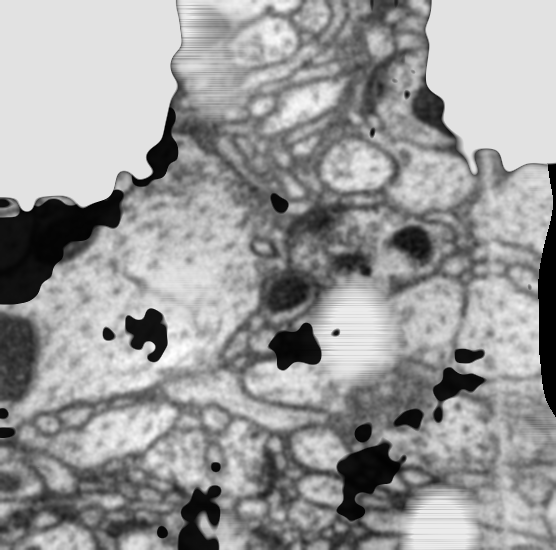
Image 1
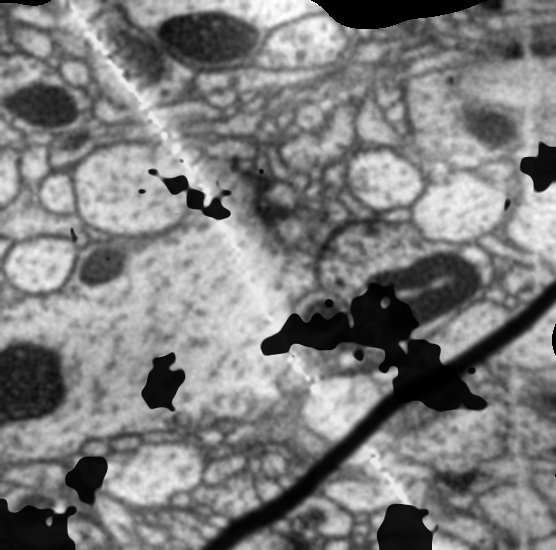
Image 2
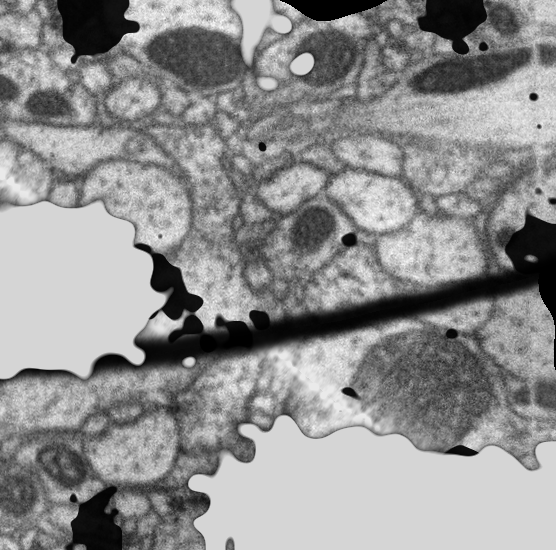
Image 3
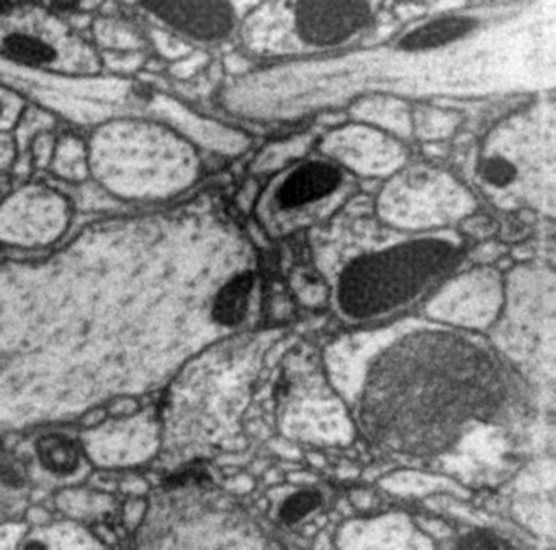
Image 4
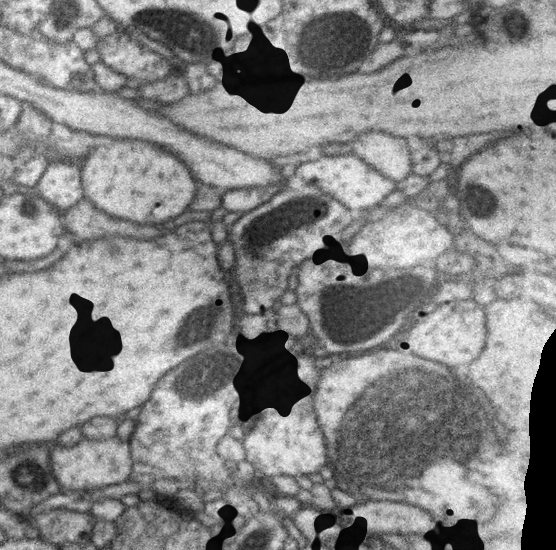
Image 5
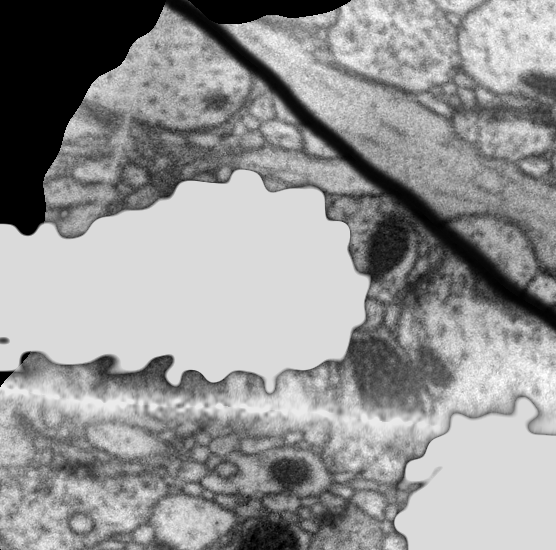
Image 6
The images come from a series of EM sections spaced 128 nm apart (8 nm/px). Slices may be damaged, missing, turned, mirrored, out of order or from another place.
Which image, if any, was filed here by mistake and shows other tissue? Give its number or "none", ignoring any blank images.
none

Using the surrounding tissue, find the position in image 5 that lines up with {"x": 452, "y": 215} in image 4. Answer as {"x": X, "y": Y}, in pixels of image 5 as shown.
{"x": 441, "y": 250}

